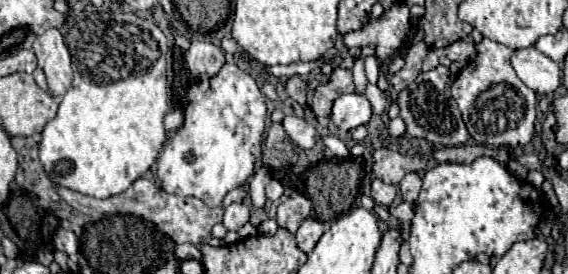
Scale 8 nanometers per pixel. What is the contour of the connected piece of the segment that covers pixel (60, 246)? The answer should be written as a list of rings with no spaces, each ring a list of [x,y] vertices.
[[[59,228],[54,237],[54,246],[57,250],[67,252],[69,256],[79,252],[79,238],[71,230]]]

